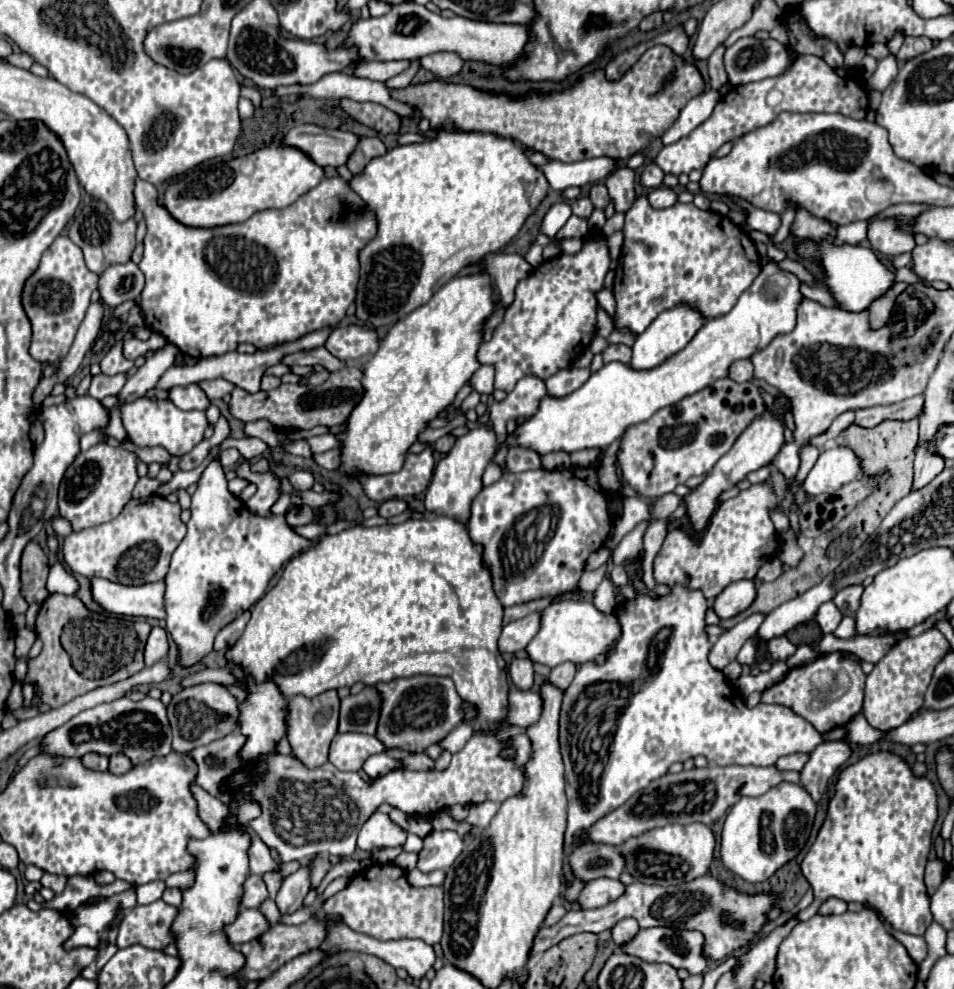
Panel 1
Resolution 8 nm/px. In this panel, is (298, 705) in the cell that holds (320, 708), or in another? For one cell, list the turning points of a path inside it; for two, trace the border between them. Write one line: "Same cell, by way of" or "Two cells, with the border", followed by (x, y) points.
Same cell, by way of (309, 709)

